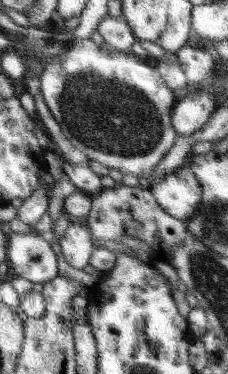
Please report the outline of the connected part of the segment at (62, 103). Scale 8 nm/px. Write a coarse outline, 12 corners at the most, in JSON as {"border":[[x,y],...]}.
{"border":[[74,39],[43,100],[90,160],[148,176],[177,94],[131,52]]}

